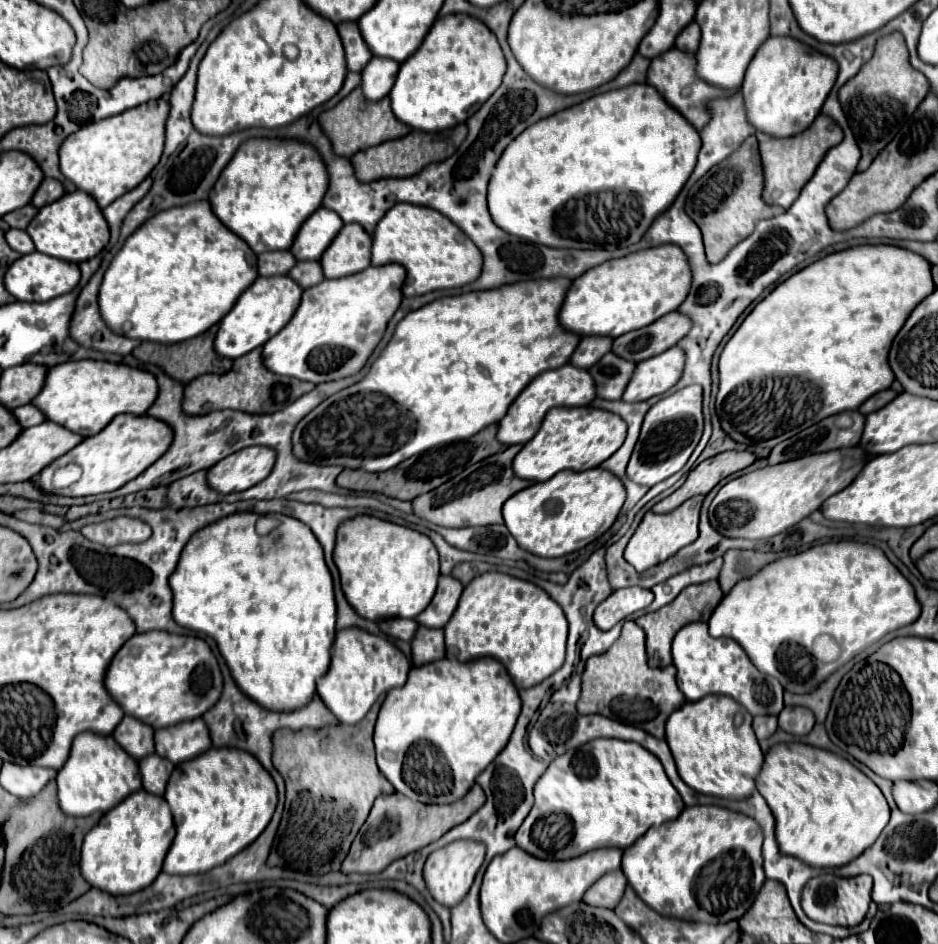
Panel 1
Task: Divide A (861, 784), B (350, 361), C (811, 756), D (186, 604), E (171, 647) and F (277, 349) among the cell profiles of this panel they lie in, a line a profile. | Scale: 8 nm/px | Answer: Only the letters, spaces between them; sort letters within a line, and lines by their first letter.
A C
B F
D
E

